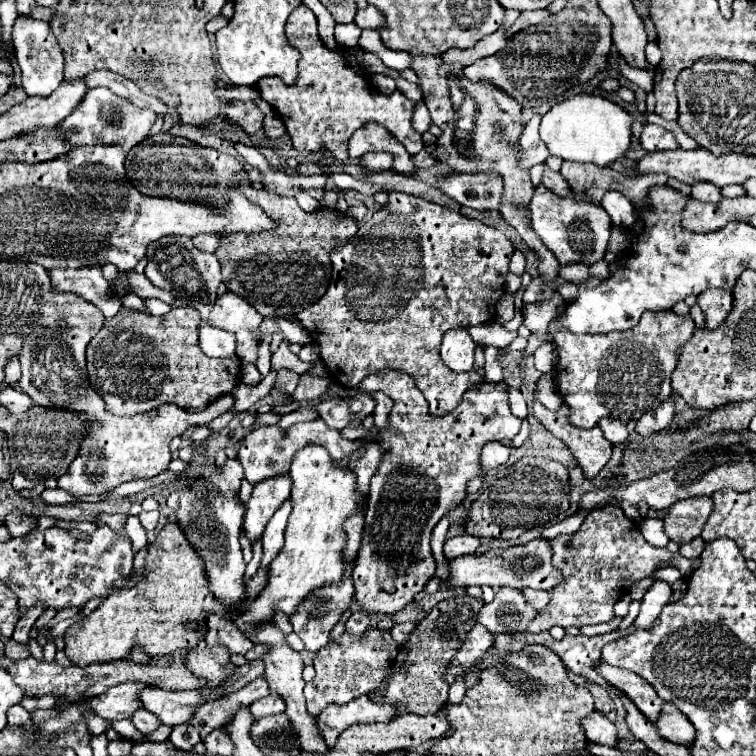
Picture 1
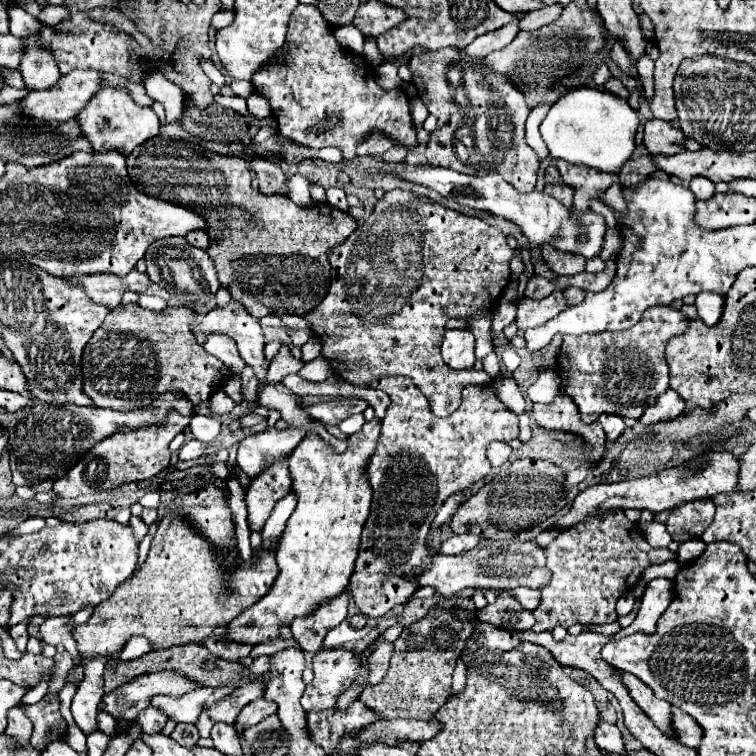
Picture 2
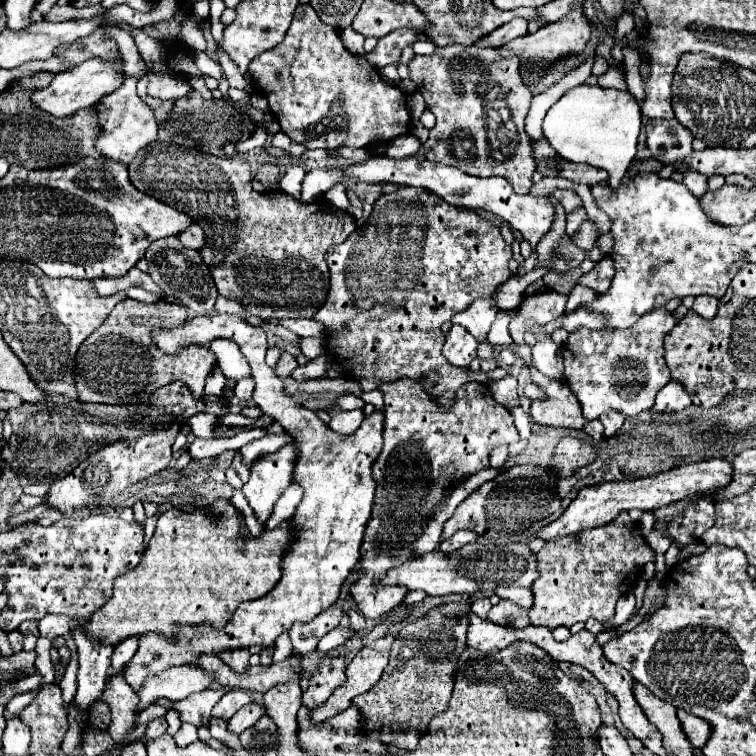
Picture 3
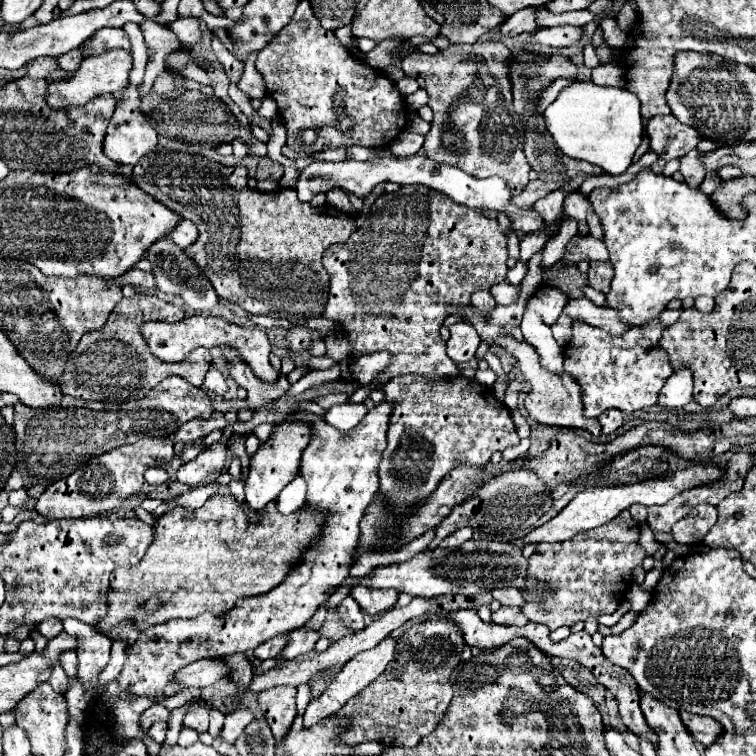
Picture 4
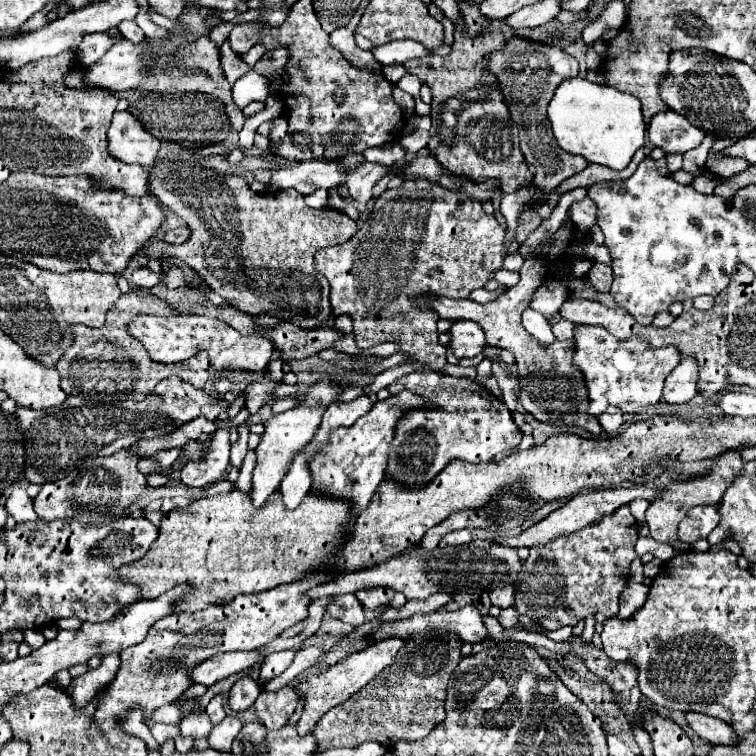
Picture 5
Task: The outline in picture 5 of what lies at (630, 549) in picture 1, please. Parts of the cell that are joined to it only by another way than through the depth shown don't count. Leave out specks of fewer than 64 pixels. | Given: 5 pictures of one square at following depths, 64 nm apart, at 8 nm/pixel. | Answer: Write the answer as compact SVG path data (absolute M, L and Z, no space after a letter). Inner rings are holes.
M624 506L600 520L600 524L590 524L580 532L532 546L528 560L522 562L520 580L514 584L514 608L546 630L558 630L566 624L576 626L596 612L616 616L618 596L630 578L630 564L636 558L634 546L638 537L638 523L630 508Z

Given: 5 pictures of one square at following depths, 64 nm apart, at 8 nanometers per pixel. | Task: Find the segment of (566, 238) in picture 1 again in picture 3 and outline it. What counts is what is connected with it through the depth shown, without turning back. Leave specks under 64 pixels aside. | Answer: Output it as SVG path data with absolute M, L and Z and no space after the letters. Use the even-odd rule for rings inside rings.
M386 154L372 156L364 164L350 164L350 166L334 166L334 168L314 168L306 172L306 178L302 182L302 192L300 192L300 202L308 204L314 202L318 194L328 192L334 184L340 182L350 182L350 184L380 184L380 182L394 182L400 186L418 186L430 192L436 192L442 196L446 202L460 206L460 208L470 208L470 210L486 210L502 220L506 220L514 230L522 232L522 236L532 244L532 254L520 265L519 270L513 276L521 276L534 269L537 252L536 246L540 238L548 232L552 218L554 218L554 208L550 204L550 198L534 198L534 196L518 196L514 194L512 186L504 178L478 178L464 174L456 166L446 166L446 164L432 164L430 160L414 154L410 158L390 158ZM584 220L584 222L582 222L582 226L576 230L576 234L572 236L572 240L574 240L580 248L590 250L590 248L596 244L596 240L598 240L598 234L596 234L594 224L592 224L592 222L588 222L588 220Z

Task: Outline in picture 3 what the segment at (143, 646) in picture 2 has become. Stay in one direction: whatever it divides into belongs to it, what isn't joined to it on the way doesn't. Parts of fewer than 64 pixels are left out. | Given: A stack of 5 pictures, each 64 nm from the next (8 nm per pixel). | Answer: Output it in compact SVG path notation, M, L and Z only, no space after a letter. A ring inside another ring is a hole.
M134 636L128 638L128 640L122 640L120 644L116 644L110 668L112 668L114 672L120 672L120 670L124 668L124 664L134 656L134 652L136 652L136 638L134 638Z

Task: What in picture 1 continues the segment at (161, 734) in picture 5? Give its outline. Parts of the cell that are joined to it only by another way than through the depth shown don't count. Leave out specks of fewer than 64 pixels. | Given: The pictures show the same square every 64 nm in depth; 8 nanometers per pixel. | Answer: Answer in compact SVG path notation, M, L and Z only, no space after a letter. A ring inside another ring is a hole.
M144 708L134 712L132 722L142 734L150 734L150 732L154 732L160 726L160 720L156 720L156 716L152 716L152 712L144 712Z

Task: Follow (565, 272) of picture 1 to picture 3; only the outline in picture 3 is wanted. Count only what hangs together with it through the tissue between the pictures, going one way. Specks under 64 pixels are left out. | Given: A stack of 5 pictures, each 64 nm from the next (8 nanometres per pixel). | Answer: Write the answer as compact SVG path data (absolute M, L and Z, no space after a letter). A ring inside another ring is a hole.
M552 200L552 206L556 206L556 220L552 222L552 228L548 230L548 236L544 236L544 240L540 240L540 244L536 246L538 258L536 258L536 266L548 266L548 262L554 262L552 266L558 270L570 270L570 268L578 268L582 260L590 258L590 260L602 260L604 252L600 250L600 246L584 252L580 248L576 248L576 244L572 244L572 240L566 236L566 212L564 208L560 208L558 200Z

